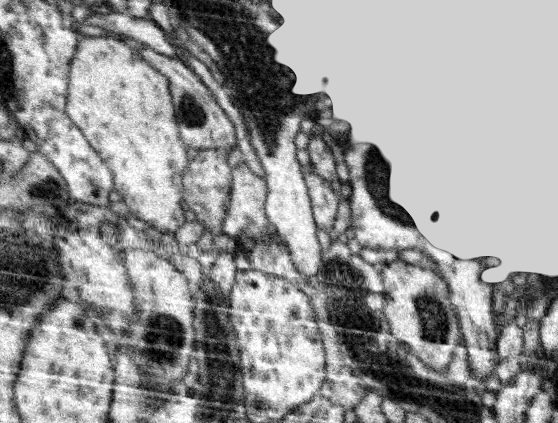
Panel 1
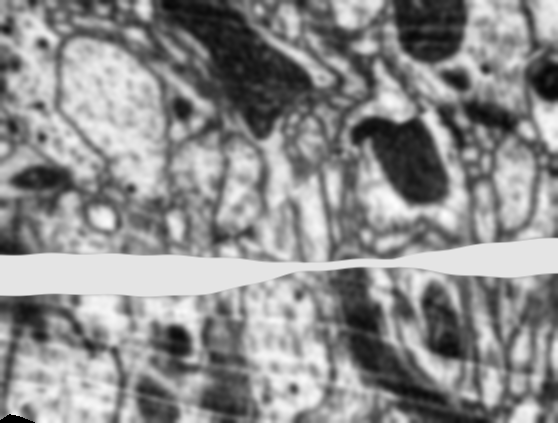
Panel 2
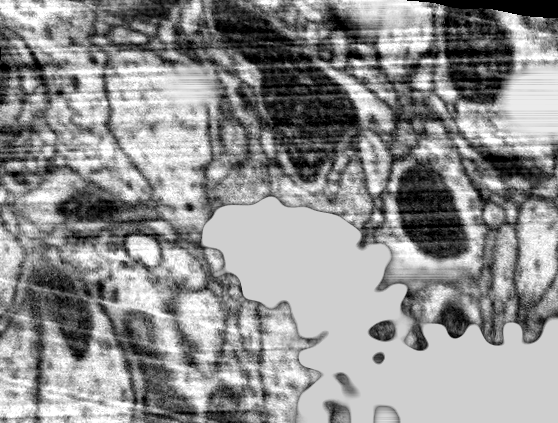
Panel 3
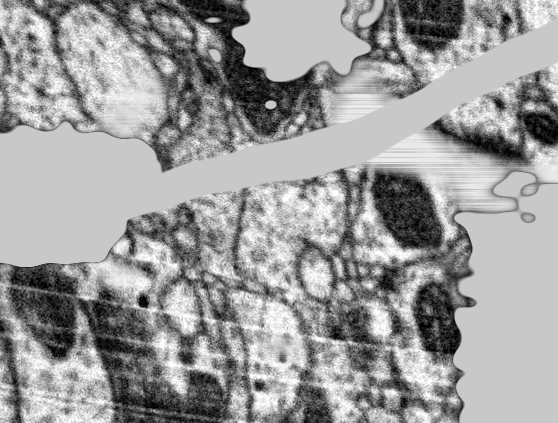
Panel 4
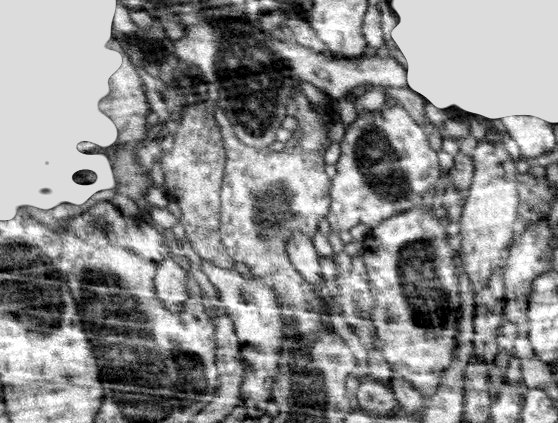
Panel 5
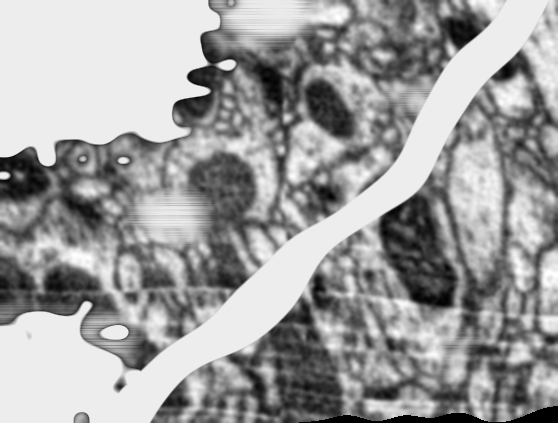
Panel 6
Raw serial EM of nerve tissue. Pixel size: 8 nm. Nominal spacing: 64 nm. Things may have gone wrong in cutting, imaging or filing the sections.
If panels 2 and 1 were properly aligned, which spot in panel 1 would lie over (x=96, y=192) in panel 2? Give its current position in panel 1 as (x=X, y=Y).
(x=106, y=205)

